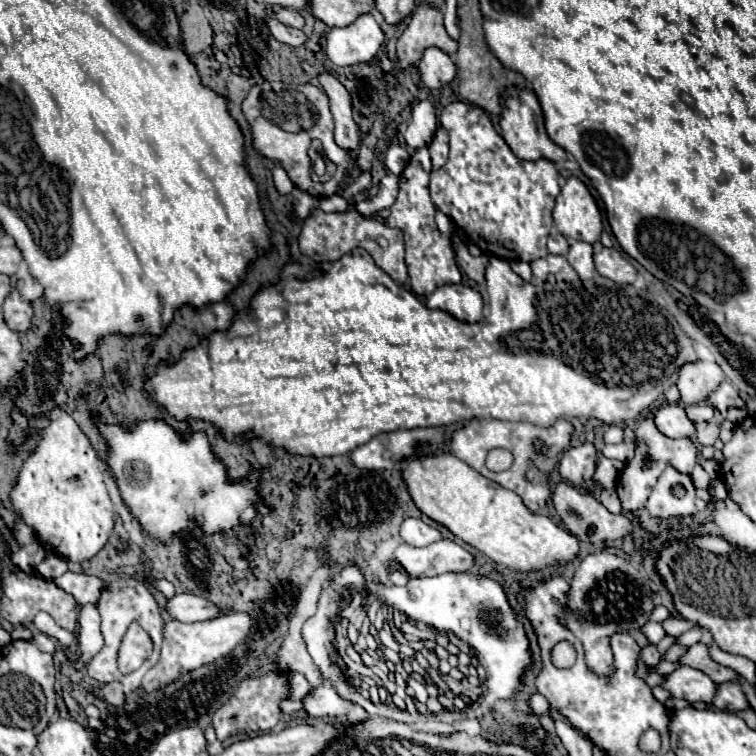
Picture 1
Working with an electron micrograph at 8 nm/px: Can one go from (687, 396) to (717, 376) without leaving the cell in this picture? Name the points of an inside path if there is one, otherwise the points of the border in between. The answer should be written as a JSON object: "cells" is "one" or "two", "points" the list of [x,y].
{"cells":"one","points":[[699,379]]}

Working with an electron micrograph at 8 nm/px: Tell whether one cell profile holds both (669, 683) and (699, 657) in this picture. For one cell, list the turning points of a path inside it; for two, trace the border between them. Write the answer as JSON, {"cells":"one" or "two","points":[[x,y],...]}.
{"cells":"two","points":[[681,665],[702,671],[716,684]]}

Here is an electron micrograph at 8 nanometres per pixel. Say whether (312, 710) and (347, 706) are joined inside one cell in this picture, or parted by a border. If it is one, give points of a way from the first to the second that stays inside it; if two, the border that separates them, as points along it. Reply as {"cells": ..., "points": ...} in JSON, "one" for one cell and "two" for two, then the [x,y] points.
{"cells":"one","points":[[329,706]]}

